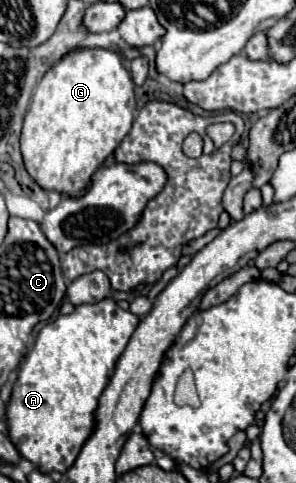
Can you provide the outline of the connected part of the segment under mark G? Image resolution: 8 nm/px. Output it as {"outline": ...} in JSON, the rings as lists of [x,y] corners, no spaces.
{"outline":[[[90,49],[62,57],[38,83],[24,117],[20,149],[28,175],[44,191],[84,195],[92,175],[128,135],[134,111],[134,83],[118,53]]]}

